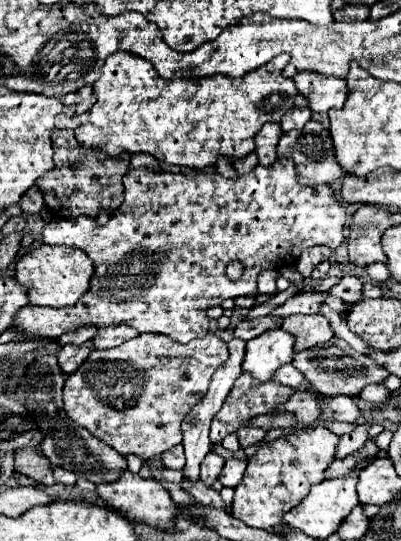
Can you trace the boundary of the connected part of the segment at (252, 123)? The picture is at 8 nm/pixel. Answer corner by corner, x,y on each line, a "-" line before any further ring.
116,52
114,56
108,56
104,66
100,68
100,78
92,86
96,104
88,112
88,122
76,128
74,136
82,146
104,152
110,158
118,158
122,152
146,152
160,162
194,170
216,166
218,156
228,156
232,158
230,162
234,162
254,152
254,136
262,128
262,124
280,122
286,110
294,106
298,90
290,78
282,76
288,60
288,54
278,54
266,66
256,68
242,78
208,76
202,80
162,80
148,60
142,60
140,56
128,52

